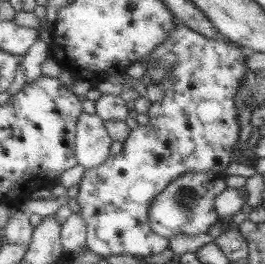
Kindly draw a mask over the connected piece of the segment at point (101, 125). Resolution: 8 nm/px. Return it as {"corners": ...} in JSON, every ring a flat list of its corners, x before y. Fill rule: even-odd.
{"corners":[[85,112,81,116,77,136,79,164,86,169,102,167,112,157,114,141,106,119,98,113]]}

